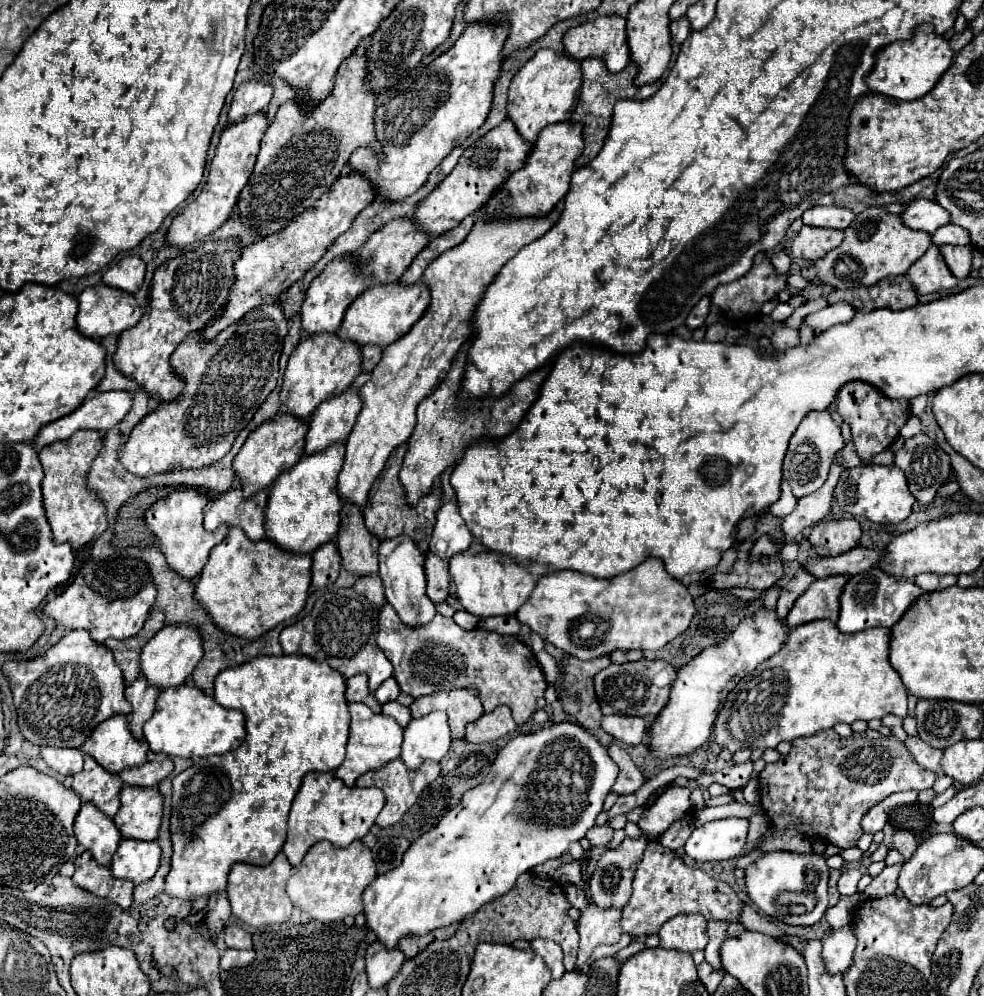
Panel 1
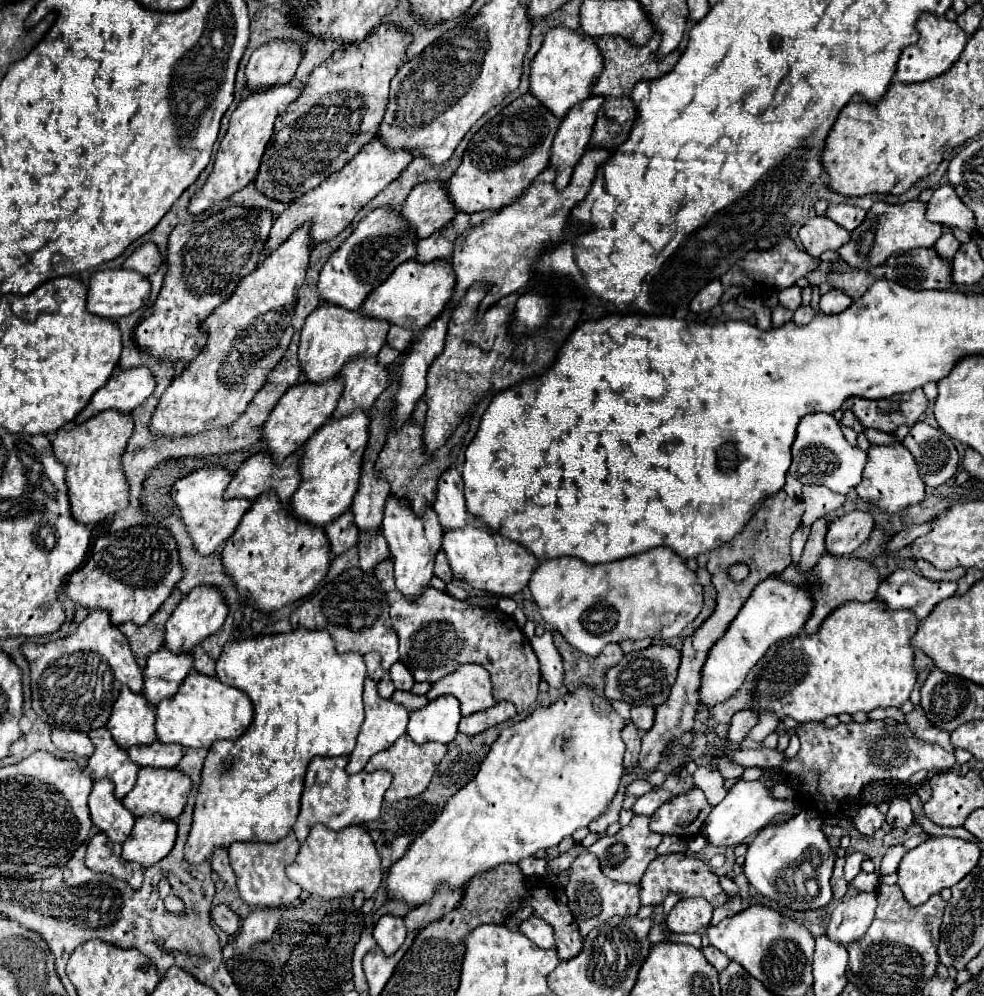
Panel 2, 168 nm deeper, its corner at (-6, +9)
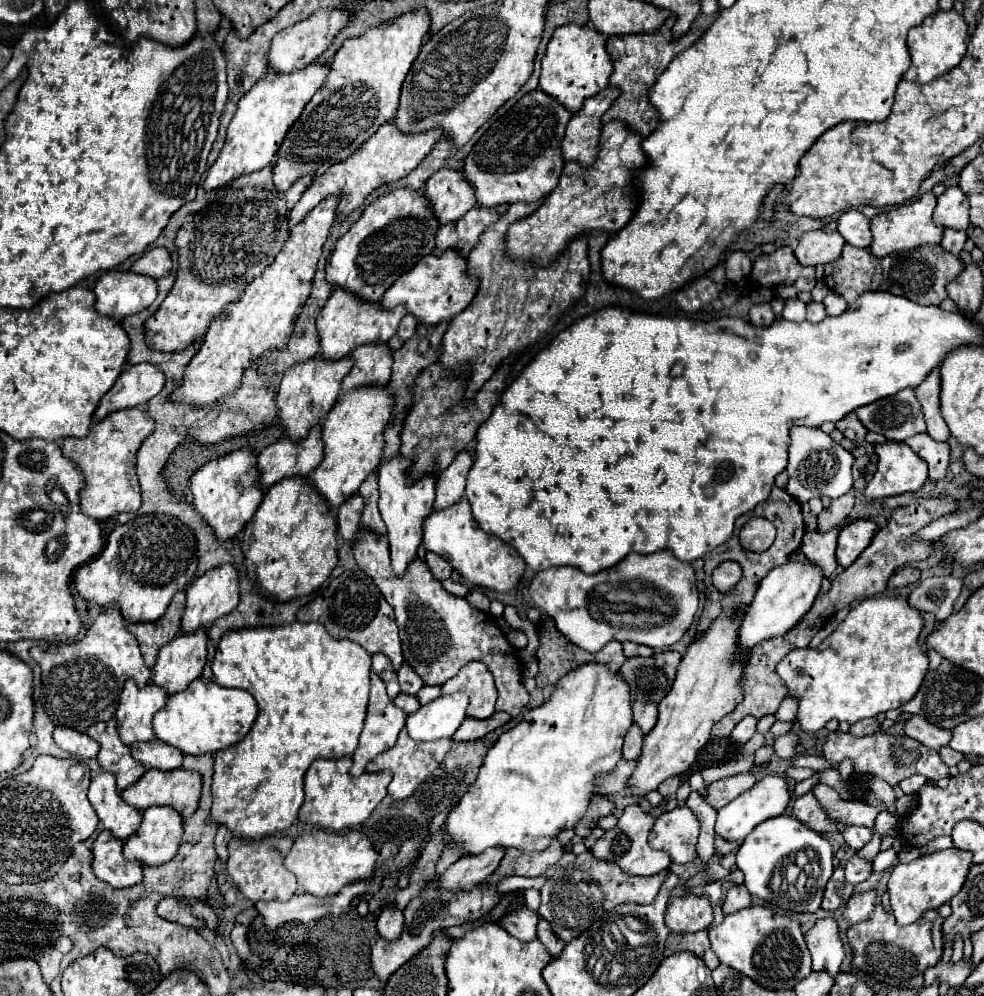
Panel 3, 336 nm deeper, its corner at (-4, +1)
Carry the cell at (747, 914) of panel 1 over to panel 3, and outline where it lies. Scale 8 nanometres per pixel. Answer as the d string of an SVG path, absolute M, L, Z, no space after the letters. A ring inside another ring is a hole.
M831 917L819 919L805 933L805 941L811 951L813 969L827 969L835 977L839 973L841 961L845 957L843 941L839 935L839 923Z

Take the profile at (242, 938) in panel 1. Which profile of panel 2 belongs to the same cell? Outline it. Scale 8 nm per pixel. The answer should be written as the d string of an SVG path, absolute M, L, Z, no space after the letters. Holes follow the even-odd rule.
M217 905L213 911L211 911L211 917L213 921L219 925L221 931L229 933L229 935L235 935L239 931L239 917L235 911L231 911L231 907L227 905Z

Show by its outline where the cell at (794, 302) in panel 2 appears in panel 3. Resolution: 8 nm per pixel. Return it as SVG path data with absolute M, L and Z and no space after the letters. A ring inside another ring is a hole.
M787 299L785 301L785 309L783 309L783 317L787 321L805 321L805 303L801 299Z

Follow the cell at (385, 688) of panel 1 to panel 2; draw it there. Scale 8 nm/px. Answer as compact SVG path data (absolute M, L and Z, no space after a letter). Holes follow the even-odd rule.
M397 661L389 669L389 675L391 675L391 681L393 681L395 689L399 689L399 691L409 691L413 687L413 683L415 683L413 677L411 677L411 673L405 669L405 665L401 661Z

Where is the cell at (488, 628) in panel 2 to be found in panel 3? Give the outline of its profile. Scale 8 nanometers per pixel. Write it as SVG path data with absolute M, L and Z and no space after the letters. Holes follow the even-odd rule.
M359 529L353 539L353 557L357 565L375 581L383 597L395 609L395 621L399 625L403 655L407 663L423 677L425 685L443 685L451 679L467 661L483 661L495 675L499 689L497 711L505 711L517 717L527 701L529 693L525 691L521 679L521 663L515 655L515 649L505 639L495 617L483 613L467 603L463 597L455 597L443 589L443 585L431 575L425 561L415 557L403 575L395 575L391 569L387 537L375 535L371 531Z

